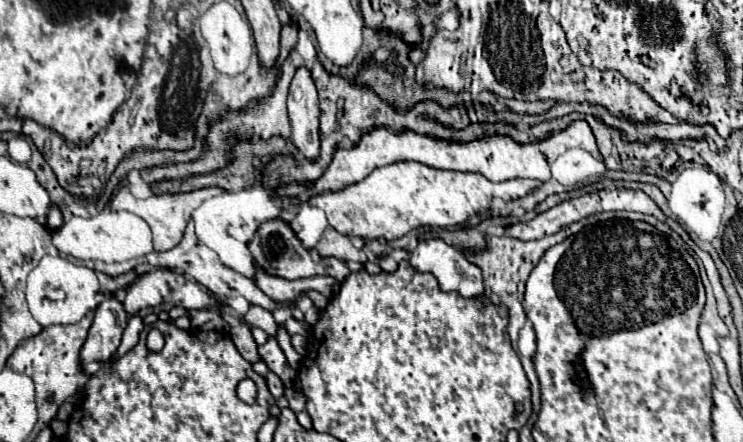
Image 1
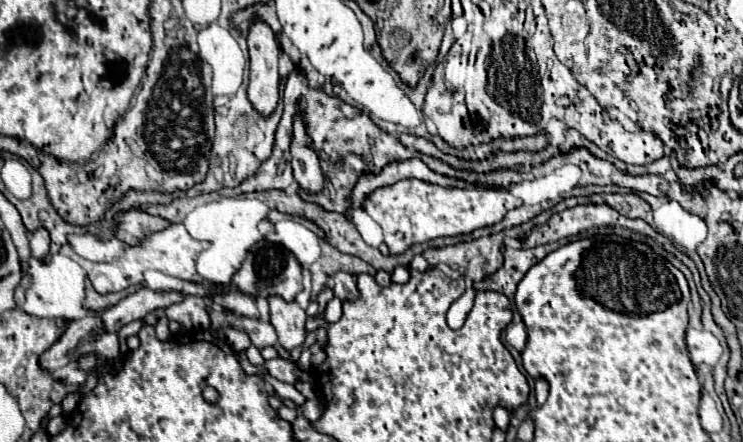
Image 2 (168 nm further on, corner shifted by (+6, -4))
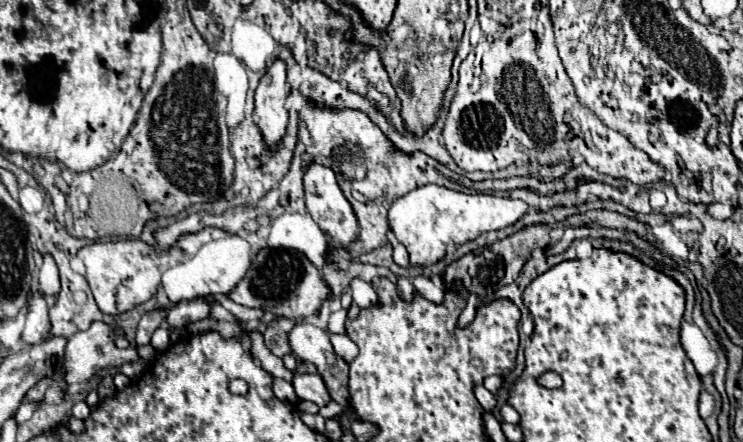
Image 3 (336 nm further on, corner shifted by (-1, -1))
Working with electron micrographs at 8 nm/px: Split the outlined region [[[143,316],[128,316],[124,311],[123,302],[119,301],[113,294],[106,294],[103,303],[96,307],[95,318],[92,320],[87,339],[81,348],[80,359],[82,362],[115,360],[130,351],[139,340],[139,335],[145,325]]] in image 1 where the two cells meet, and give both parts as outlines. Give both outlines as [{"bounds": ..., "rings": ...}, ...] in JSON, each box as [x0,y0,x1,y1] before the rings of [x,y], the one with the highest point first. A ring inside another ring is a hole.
[{"bounds":[81,294,128,362],"rings":[[[106,294],[103,303],[96,307],[95,318],[81,348],[82,362],[112,360],[122,341],[128,318],[123,302],[113,294]]]},{"bounds":[112,315,145,360],"rings":[[[133,315],[128,318],[128,324],[123,333],[122,341],[119,348],[117,348],[117,352],[115,352],[115,356],[112,358],[112,360],[125,355],[127,351],[130,351],[130,349],[136,345],[141,331],[143,331],[143,328],[145,328],[142,317],[143,316],[140,315]]]}]

